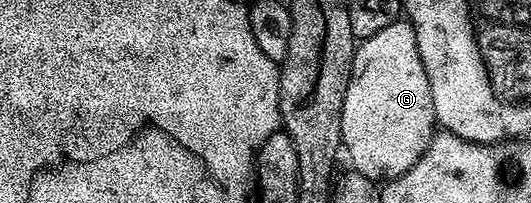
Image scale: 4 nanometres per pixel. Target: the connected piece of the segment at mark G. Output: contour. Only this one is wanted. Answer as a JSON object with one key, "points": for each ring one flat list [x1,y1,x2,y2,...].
{"points":[[398,19,383,27,383,31,364,38,353,55,353,70,341,112,341,139,344,152,349,152,349,161,353,164,350,166,374,183,388,183,420,159,429,146,436,125,431,83,419,55,413,26,408,20]]}

